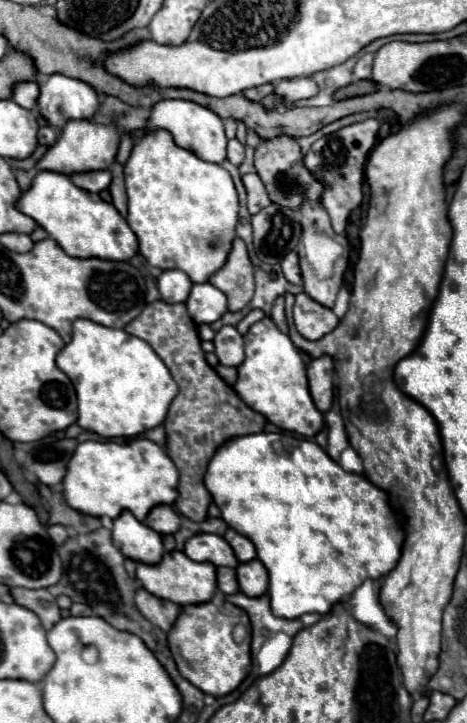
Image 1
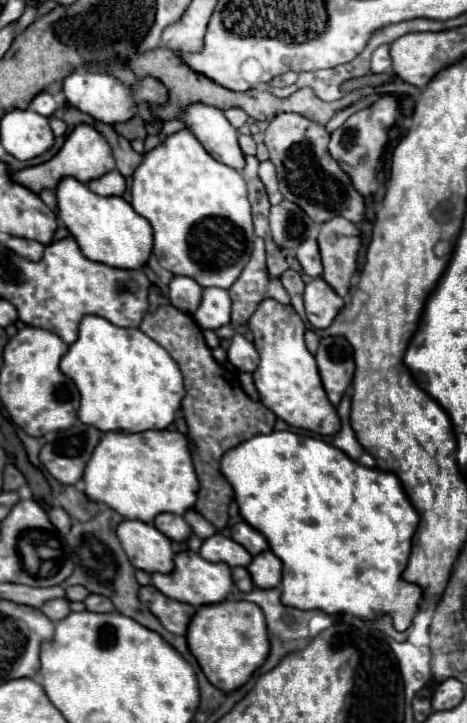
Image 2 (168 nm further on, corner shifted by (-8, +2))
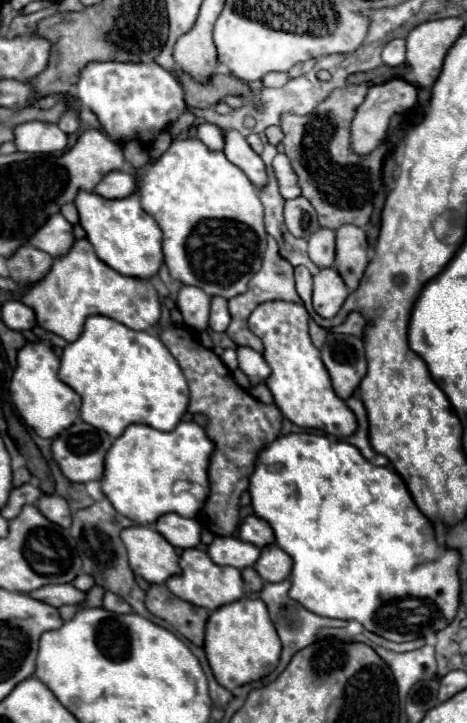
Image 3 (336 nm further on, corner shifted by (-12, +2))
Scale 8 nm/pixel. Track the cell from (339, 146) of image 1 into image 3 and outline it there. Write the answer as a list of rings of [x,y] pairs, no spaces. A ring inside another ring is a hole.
[[[400,78],[388,80],[388,82],[378,84],[378,86],[370,86],[368,96],[358,106],[356,116],[352,120],[352,126],[350,126],[350,148],[352,148],[352,152],[362,154],[362,156],[374,152],[380,146],[380,142],[384,140],[384,136],[386,136],[390,118],[394,114],[402,114],[402,112],[410,110],[414,104],[416,104],[416,86],[412,86],[412,84],[408,84],[408,82],[400,80]]]

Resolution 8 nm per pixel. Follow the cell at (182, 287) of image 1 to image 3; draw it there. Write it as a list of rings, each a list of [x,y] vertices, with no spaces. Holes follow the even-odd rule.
[[[182,286],[176,298],[176,306],[182,312],[184,324],[196,330],[208,328],[210,314],[210,296],[204,294],[198,286]]]

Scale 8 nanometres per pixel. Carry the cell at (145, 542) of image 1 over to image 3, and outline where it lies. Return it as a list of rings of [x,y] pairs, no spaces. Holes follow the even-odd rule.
[[[130,526],[122,530],[120,538],[128,550],[134,574],[138,574],[140,566],[140,576],[150,584],[162,584],[180,572],[174,546],[158,530],[148,526]]]

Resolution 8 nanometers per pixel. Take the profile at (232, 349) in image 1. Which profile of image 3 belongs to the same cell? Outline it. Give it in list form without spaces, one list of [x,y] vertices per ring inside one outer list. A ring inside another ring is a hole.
[[[240,346],[238,350],[238,366],[250,378],[250,384],[264,382],[270,374],[270,366],[266,364],[264,356],[248,346]]]

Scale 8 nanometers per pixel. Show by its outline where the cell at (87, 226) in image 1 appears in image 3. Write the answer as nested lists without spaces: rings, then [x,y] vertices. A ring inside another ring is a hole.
[[[80,190],[74,198],[80,214],[80,226],[86,230],[96,256],[110,268],[124,276],[150,278],[162,264],[162,230],[156,220],[140,206],[138,194],[130,194],[122,200],[106,200],[94,192]]]

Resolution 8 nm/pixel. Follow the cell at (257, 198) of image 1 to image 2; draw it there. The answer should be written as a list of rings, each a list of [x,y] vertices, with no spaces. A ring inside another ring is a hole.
[[[270,160],[262,162],[260,164],[260,178],[268,190],[268,196],[270,196],[270,202],[272,204],[280,204],[284,200],[284,196],[280,194],[280,188],[278,188],[278,178],[276,178],[276,168]]]

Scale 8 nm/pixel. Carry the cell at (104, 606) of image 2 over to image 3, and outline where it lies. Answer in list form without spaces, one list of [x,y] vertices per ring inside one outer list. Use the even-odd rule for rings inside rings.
[[[106,592],[106,594],[104,594],[104,604],[102,604],[102,608],[110,610],[110,612],[116,612],[116,614],[126,614],[126,612],[130,612],[130,606],[128,606],[120,596],[116,596],[116,594],[112,594],[112,592]]]

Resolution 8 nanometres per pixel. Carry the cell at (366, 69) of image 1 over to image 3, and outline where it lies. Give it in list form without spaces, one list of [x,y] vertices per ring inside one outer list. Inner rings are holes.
[[[396,38],[392,42],[388,42],[382,50],[382,62],[386,66],[400,66],[404,64],[404,40]]]

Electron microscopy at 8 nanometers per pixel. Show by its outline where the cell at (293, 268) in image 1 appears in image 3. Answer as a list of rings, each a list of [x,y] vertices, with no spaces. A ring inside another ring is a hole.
[[[320,228],[308,238],[308,256],[318,268],[330,268],[334,264],[334,230]]]

